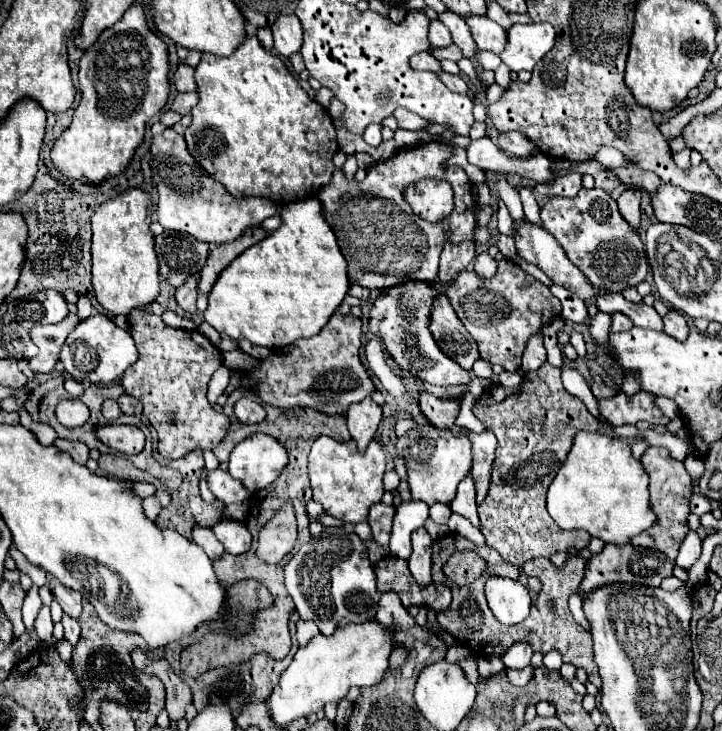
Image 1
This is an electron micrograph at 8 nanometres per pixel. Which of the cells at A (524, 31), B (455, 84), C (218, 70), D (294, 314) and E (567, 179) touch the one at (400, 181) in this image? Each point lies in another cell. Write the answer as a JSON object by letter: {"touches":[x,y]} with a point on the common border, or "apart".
{"A":"apart","B":"apart","C":{"touches":[327,183]},"D":{"touches":[334,237]},"E":"apart"}

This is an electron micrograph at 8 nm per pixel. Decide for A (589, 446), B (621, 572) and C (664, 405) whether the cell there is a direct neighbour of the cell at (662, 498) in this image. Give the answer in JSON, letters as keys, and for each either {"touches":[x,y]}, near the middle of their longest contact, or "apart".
{"A":{"touches":[648,502]},"B":{"touches":[653,548]},"C":"apart"}

